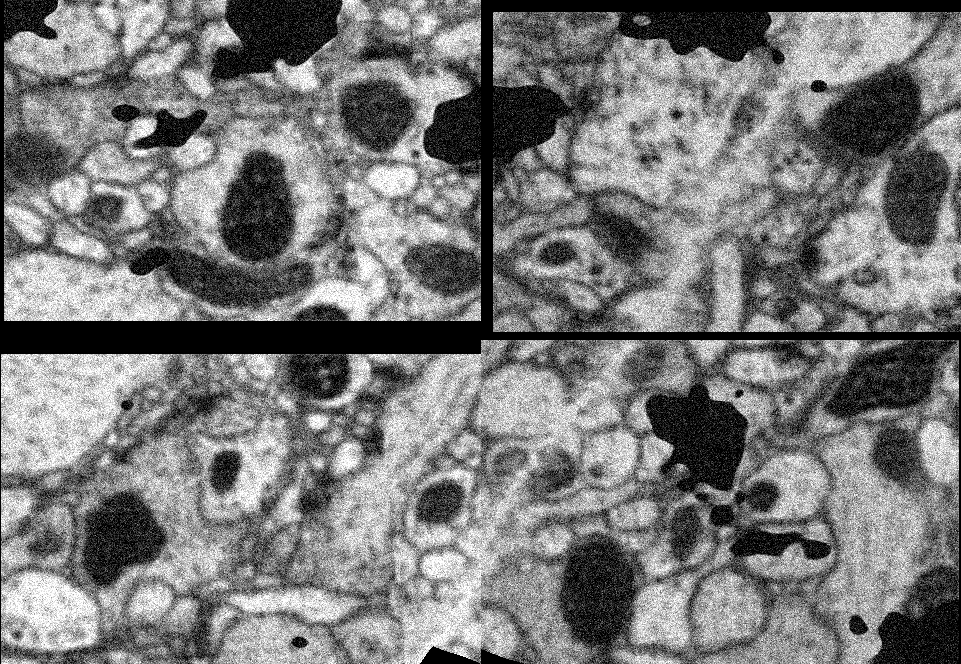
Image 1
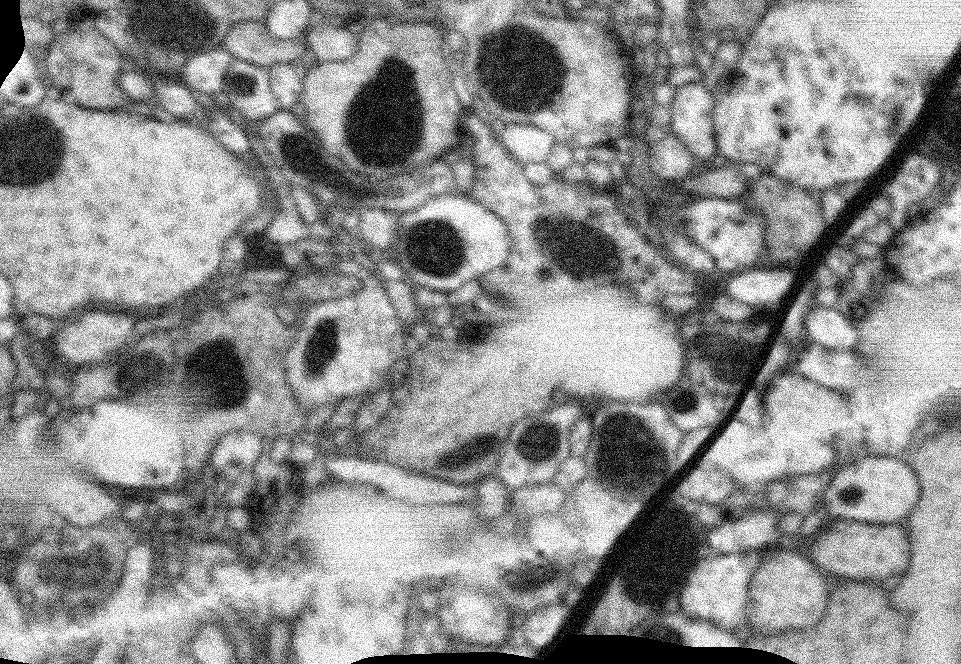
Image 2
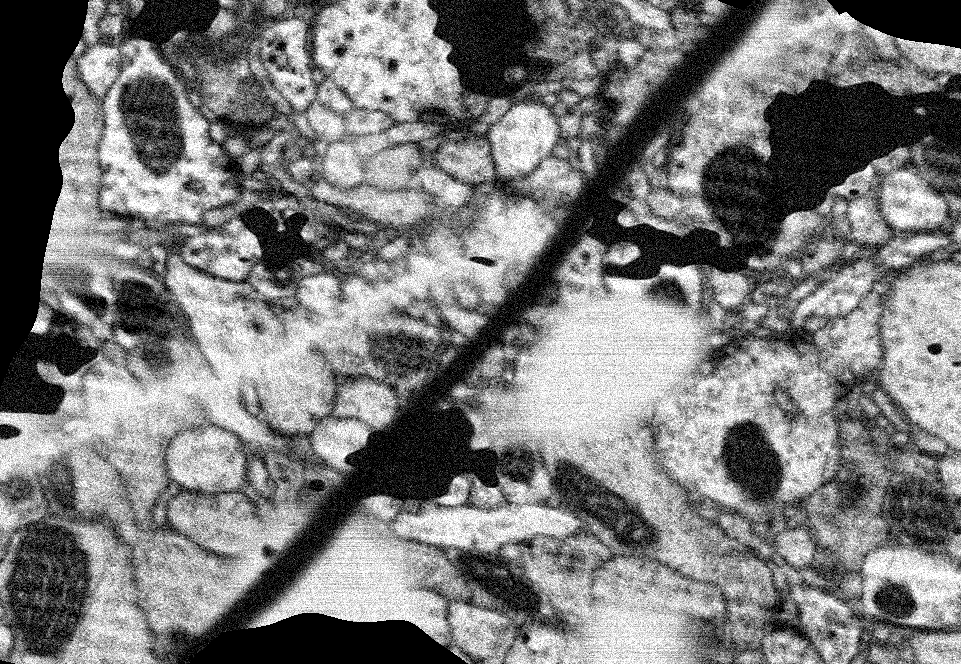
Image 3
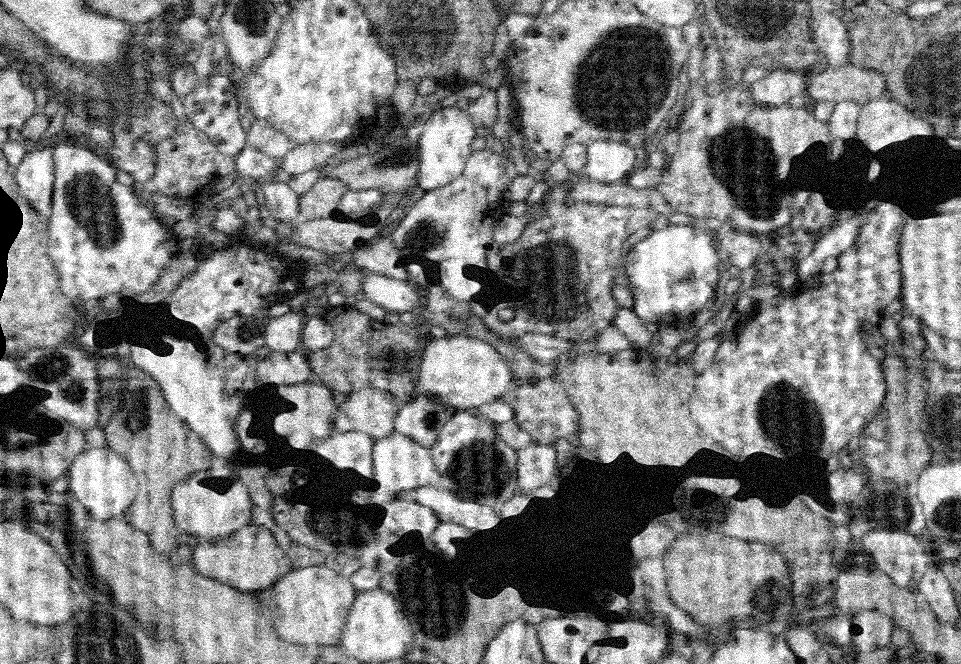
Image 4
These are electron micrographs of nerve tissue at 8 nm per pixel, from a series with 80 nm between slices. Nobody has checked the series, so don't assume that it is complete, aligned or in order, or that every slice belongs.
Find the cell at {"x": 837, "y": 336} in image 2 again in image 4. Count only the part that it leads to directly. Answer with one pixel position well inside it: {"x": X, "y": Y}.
{"x": 282, "y": 334}

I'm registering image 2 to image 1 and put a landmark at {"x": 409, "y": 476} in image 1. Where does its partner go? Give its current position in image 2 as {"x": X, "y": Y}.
{"x": 511, "y": 409}

